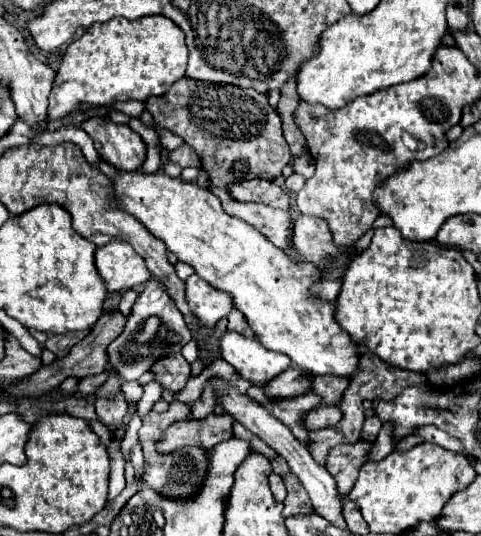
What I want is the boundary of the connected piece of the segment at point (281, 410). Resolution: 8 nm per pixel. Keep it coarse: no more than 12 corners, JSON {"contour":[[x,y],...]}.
{"contour":[[249,388],[249,398],[263,404],[305,442],[299,428],[301,412],[321,404],[319,396],[271,398],[261,388]]}

